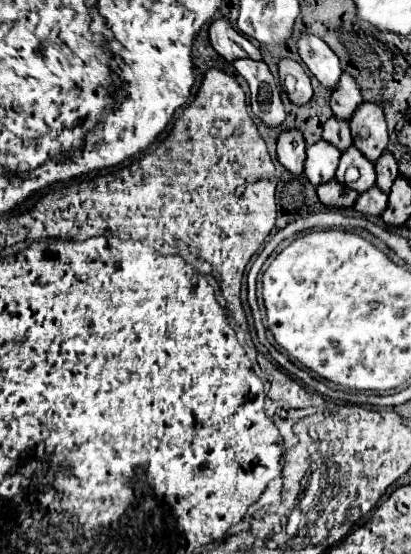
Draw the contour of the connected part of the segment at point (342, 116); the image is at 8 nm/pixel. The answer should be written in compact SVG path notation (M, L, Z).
M342 74L342 82L338 84L338 90L334 90L330 98L334 116L338 120L350 120L360 104L362 104L362 96L358 86L354 86L354 78L350 74Z

